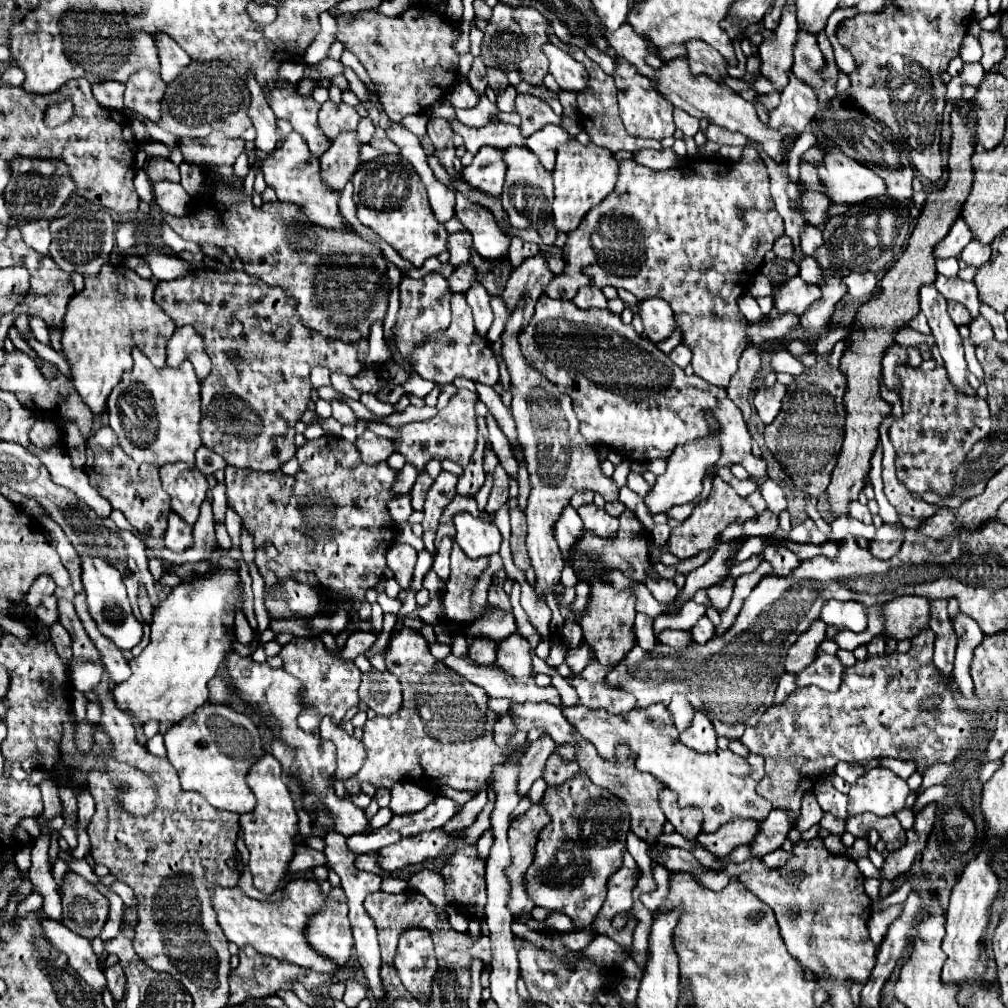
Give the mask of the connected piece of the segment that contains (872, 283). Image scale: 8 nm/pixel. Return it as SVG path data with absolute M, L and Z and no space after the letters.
M859 269L859 273L843 273L843 285L847 285L847 293L853 297L869 297L877 289L877 279L871 271Z

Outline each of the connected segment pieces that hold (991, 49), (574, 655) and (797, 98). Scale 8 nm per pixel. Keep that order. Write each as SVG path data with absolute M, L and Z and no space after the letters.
M981 31L981 37L979 37L979 43L983 47L983 65L985 69L989 71L997 61L1001 61L1003 53L1005 53L1005 41L1003 39L995 39L995 37L983 37L983 35L1001 35L999 31L997 33L983 33Z
M583 643L583 645L577 647L577 649L569 649L565 661L567 661L567 665L571 667L571 673L577 673L577 671L583 671L583 669L585 669L585 665L587 665L587 661L589 661L591 657L595 657L595 649L593 649L591 645Z
M789 73L789 85L781 93L781 103L777 109L771 111L769 127L781 129L791 127L795 133L803 133L803 129L813 123L817 111L819 111L819 99L817 95L803 85L793 73Z

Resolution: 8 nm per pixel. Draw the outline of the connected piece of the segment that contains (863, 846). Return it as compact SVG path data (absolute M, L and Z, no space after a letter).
M857 839L854 844L847 849L847 854L854 858L854 859L859 859L863 857L867 857L867 847L869 843L865 839Z

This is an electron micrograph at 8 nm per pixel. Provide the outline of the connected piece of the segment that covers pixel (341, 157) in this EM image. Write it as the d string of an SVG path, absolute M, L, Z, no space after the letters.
M339 133L331 147L321 157L323 181L333 189L343 189L345 183L361 165L361 143L355 133Z

